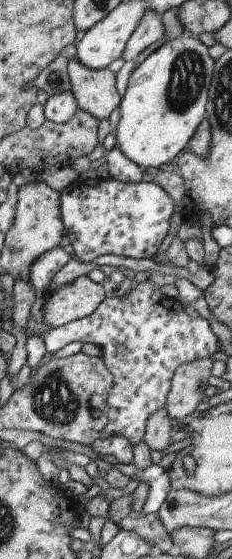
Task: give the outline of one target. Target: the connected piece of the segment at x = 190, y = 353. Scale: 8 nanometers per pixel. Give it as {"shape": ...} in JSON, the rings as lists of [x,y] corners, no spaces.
{"shape":[[[133,284],[126,296],[104,298],[88,315],[58,328],[31,332],[20,328],[22,334],[40,336],[45,352],[55,352],[72,340],[91,342],[99,347],[101,358],[113,376],[113,387],[107,394],[107,423],[101,437],[116,433],[130,444],[142,441],[146,419],[166,402],[171,378],[180,365],[210,357],[216,350],[215,335],[206,321],[182,306],[172,297],[166,297],[153,288],[154,284]]]}

